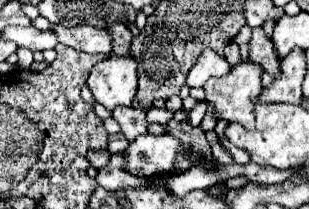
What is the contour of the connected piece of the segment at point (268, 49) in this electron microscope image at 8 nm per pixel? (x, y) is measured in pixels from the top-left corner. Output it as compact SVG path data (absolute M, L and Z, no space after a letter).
M261 26L253 28L251 40L249 40L249 56L251 56L253 62L261 64L265 72L269 72L271 76L277 76L279 60L275 58L273 44L271 44L271 40L267 38L267 34L265 34L265 30Z

